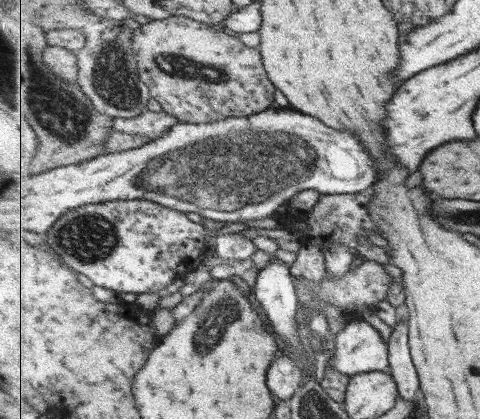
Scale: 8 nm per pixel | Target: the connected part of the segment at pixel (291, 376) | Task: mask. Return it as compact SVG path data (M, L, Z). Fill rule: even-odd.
M280 356L270 366L267 383L276 400L290 401L296 399L302 384L302 368L292 358Z

